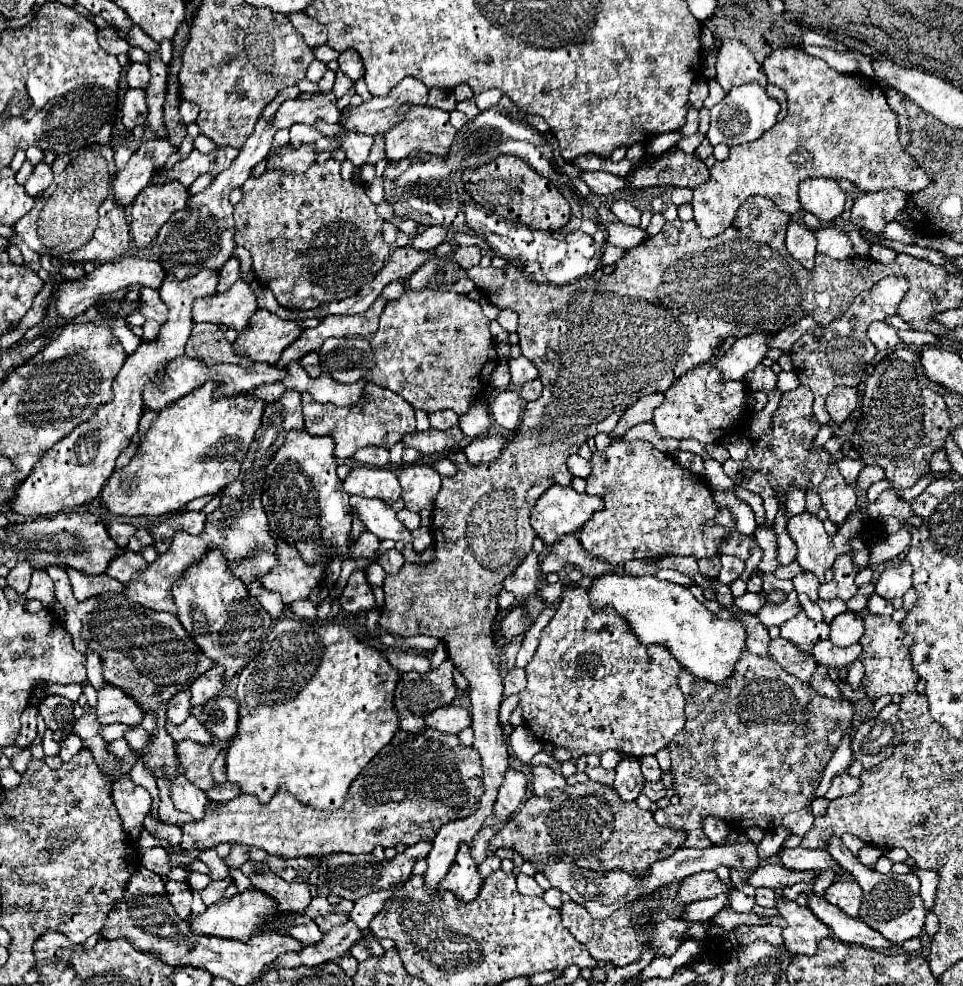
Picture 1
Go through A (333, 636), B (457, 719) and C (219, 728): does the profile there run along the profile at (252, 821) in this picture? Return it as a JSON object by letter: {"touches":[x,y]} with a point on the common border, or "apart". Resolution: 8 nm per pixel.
{"A":{"touches":[309,805]},"B":{"touches":[441,731]},"C":"apart"}

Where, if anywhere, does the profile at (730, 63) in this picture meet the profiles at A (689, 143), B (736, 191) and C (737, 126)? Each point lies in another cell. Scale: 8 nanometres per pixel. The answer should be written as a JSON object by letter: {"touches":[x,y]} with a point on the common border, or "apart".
{"A":"apart","B":{"touches":[764,73]},"C":{"touches":[746,83]}}

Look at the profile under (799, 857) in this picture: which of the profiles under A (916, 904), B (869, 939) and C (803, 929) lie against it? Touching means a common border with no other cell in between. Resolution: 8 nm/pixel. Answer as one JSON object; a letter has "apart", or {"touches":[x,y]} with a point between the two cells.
{"A":{"touches":[835,861]},"B":"apart","C":"apart"}

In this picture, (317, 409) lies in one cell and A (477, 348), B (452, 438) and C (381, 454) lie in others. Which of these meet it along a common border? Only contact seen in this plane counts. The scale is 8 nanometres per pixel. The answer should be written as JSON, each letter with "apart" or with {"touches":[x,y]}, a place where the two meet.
{"A":{"touches":[395,392]},"B":{"touches":[406,433]},"C":{"touches":[368,446]}}

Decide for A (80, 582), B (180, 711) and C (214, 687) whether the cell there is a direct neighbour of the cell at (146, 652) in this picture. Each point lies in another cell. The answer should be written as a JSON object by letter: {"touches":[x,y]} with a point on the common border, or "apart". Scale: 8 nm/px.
{"A":{"touches":[89,597]},"B":{"touches":[168,700]},"C":{"touches":[198,677]}}

